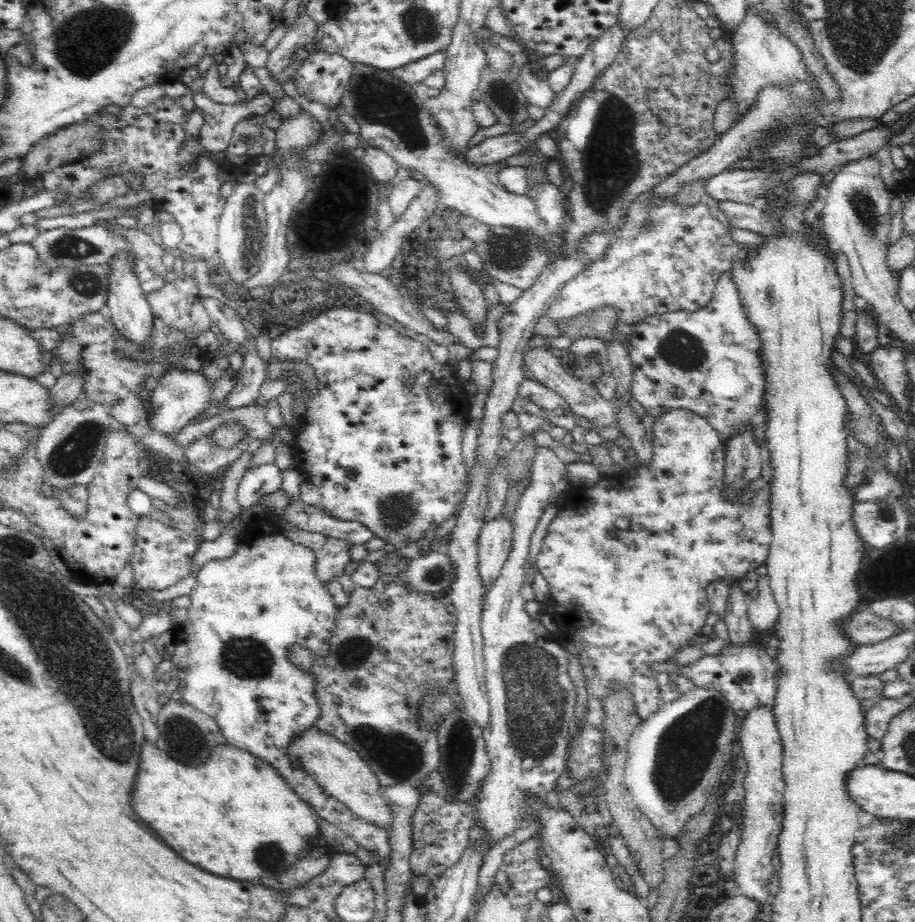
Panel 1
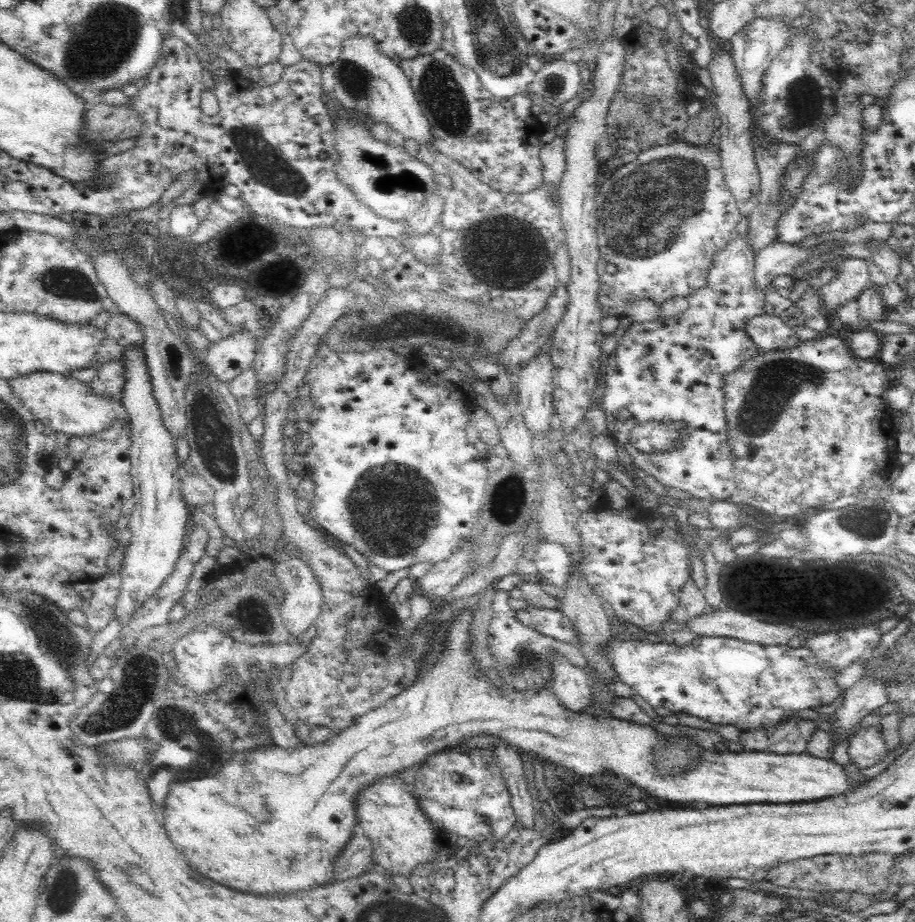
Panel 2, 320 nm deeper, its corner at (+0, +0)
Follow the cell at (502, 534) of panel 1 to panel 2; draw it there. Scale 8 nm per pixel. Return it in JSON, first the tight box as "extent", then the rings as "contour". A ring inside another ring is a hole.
{"extent":[164,609,852,896],"contour":[[[472,609],[460,610],[454,616],[452,622],[447,622],[445,628],[446,642],[441,646],[441,655],[436,658],[432,667],[424,670],[416,681],[406,690],[403,690],[398,696],[391,698],[387,703],[359,716],[352,726],[344,729],[340,734],[337,734],[329,741],[324,743],[304,744],[296,746],[294,750],[280,748],[277,745],[264,747],[261,749],[247,751],[244,758],[238,760],[230,760],[230,764],[226,764],[226,768],[222,768],[222,772],[218,772],[218,776],[214,778],[202,778],[202,780],[190,780],[190,782],[178,782],[170,786],[170,794],[166,798],[166,806],[164,806],[164,828],[170,836],[170,840],[174,842],[174,846],[178,848],[178,852],[182,852],[190,864],[190,868],[194,868],[198,874],[218,882],[218,884],[226,884],[228,888],[240,890],[240,892],[250,892],[250,894],[264,894],[264,896],[276,896],[276,894],[290,894],[290,892],[298,892],[298,890],[310,890],[316,886],[324,886],[335,880],[334,862],[340,858],[340,854],[344,852],[344,848],[348,846],[348,842],[352,839],[355,829],[358,827],[357,808],[360,793],[366,790],[374,781],[380,778],[394,776],[396,772],[404,771],[415,764],[422,764],[426,758],[436,757],[446,751],[448,747],[458,745],[465,742],[470,736],[476,734],[492,734],[500,736],[502,741],[506,741],[509,745],[517,748],[524,748],[526,752],[535,753],[549,758],[551,762],[559,768],[560,771],[568,770],[572,774],[580,774],[580,776],[594,776],[595,774],[612,773],[614,776],[628,780],[630,783],[636,784],[640,788],[645,788],[650,794],[658,796],[664,800],[672,802],[701,802],[709,805],[722,806],[724,804],[786,804],[798,802],[810,802],[812,800],[822,800],[828,796],[836,796],[850,792],[852,785],[848,781],[848,776],[840,765],[831,759],[818,758],[804,753],[790,753],[779,755],[778,753],[756,752],[756,751],[729,751],[712,752],[700,748],[696,762],[684,770],[684,772],[674,772],[674,774],[664,774],[661,766],[655,762],[655,744],[664,737],[666,729],[658,730],[655,727],[644,726],[627,720],[618,720],[617,718],[596,718],[587,711],[572,712],[566,710],[561,704],[560,699],[553,693],[551,686],[542,686],[538,692],[521,692],[509,691],[502,693],[498,691],[492,684],[484,680],[484,674],[480,672],[472,657],[467,656],[466,643],[469,642],[468,632],[470,630],[470,622],[472,622]]]}

